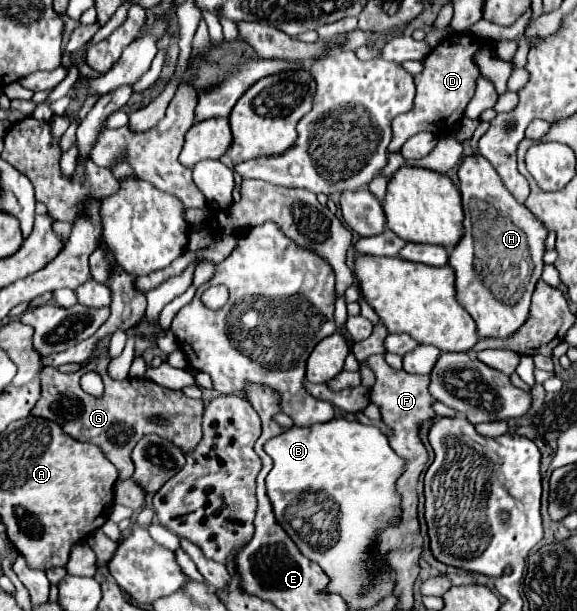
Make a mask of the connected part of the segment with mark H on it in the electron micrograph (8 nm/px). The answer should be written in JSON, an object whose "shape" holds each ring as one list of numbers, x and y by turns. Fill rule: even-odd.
{"shape":[[467,158,459,166,459,192,463,198,463,210,465,210,465,234,461,242,449,252,449,264,455,270,455,284,457,284,457,300,467,308,471,318,477,324,479,338,505,338,511,336,511,332,517,332,521,324,525,324,529,316,529,304,535,284,541,278,543,272,543,254,545,254,545,238,547,228,539,220,535,220,533,212,523,202,517,202,517,216,507,216,511,212,511,200,509,190,501,184,501,176,497,176,497,170,489,164,485,158],[485,258,485,270,491,264,493,276,483,278,483,260]]}

